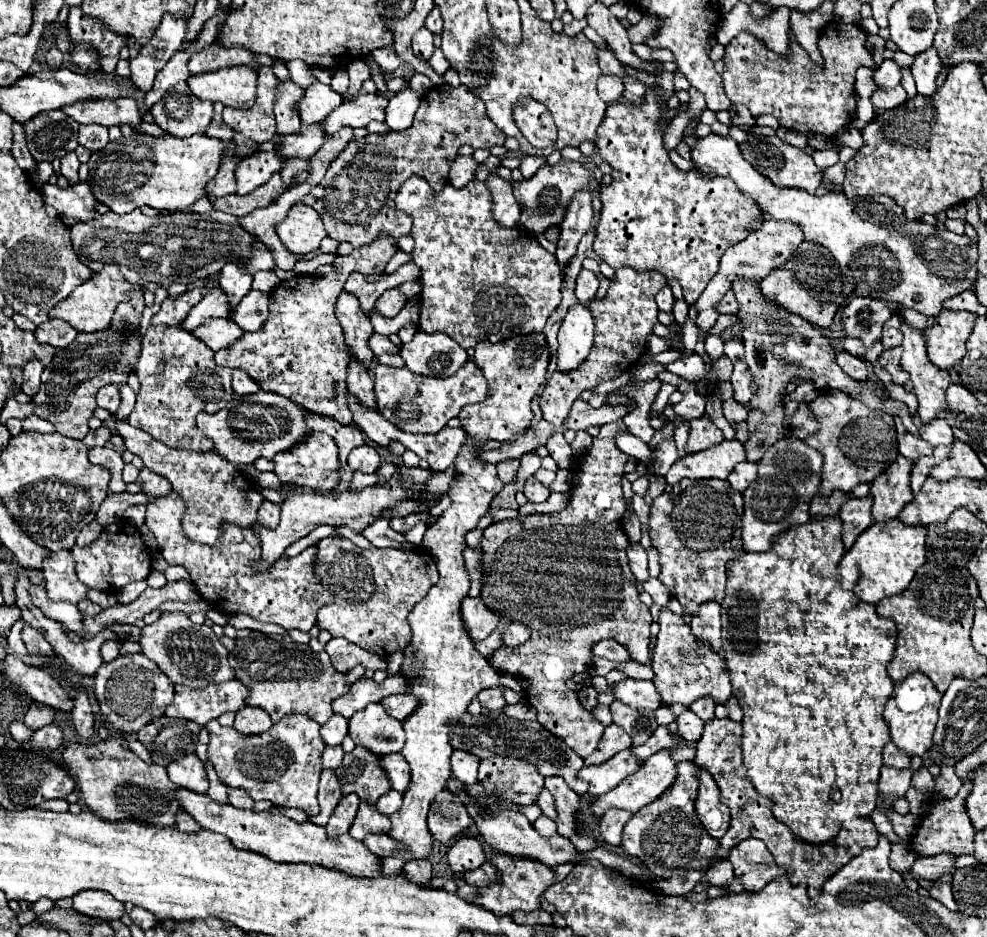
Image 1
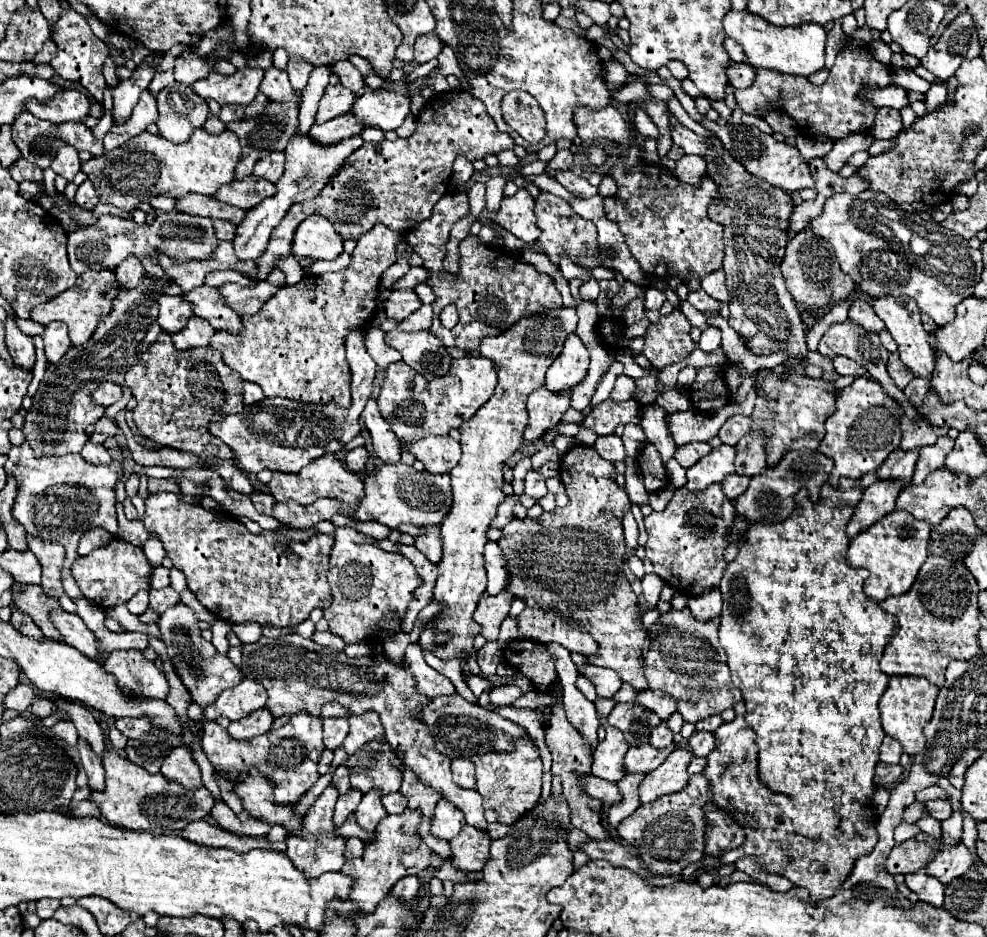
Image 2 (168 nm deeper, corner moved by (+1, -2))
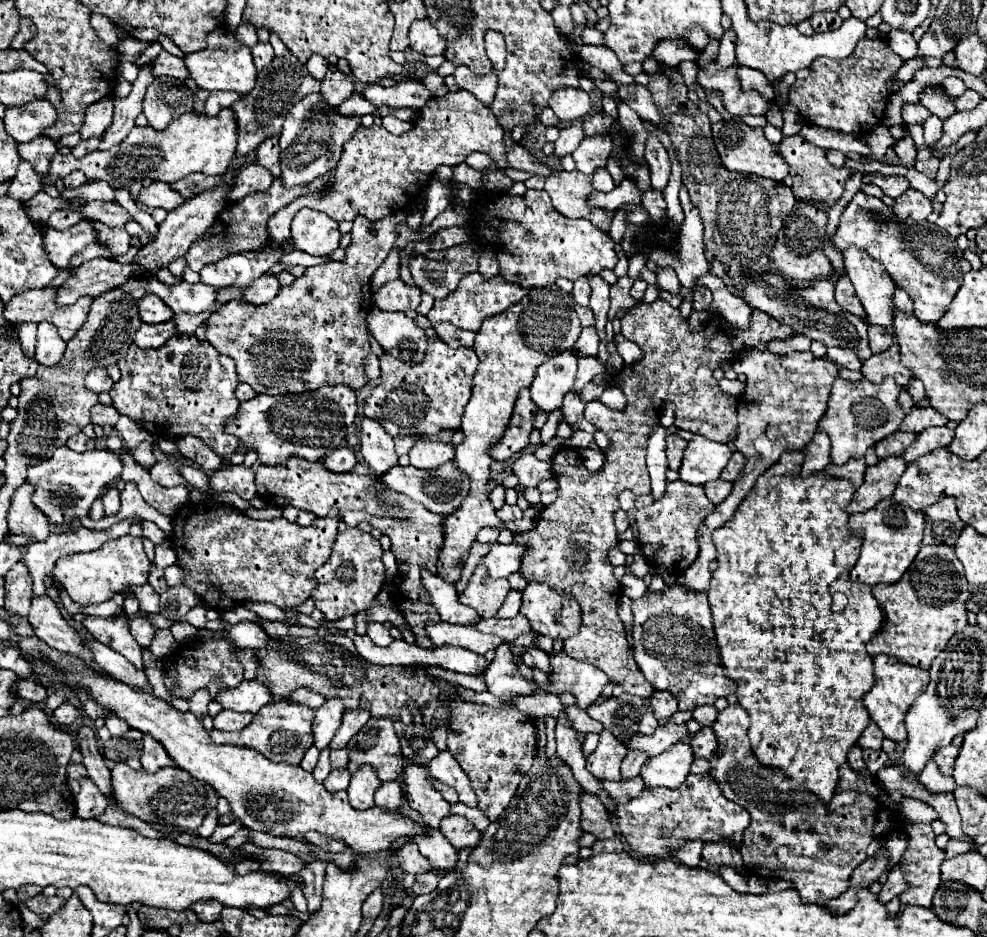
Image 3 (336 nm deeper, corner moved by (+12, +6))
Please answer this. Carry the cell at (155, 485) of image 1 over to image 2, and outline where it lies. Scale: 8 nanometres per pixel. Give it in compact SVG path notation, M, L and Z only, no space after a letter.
M149 478L149 492L151 494L155 494L155 492L175 492L175 494L179 494L179 482L175 478L167 478L167 480Z

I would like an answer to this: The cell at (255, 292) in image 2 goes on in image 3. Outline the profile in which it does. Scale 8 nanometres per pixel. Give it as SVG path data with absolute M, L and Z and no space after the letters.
M264 274L250 286L250 304L268 304L278 294L280 284L276 276Z

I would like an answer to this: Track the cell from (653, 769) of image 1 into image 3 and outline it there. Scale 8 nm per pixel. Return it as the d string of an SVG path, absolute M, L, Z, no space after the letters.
M678 742L670 746L666 752L654 758L648 758L644 762L644 768L640 770L644 786L646 788L654 788L654 786L678 788L690 774L692 760L694 756L692 756L690 744Z

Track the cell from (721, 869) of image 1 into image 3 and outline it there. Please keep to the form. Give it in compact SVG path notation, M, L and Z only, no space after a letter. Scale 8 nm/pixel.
M720 866L720 876L734 888L734 890L742 890L742 892L748 892L746 888L746 880L734 870L734 868L728 868L728 866Z

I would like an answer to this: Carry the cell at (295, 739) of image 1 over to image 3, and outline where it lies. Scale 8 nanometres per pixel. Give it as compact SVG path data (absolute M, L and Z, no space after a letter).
M272 702L272 704L266 704L264 708L260 708L254 714L254 720L250 722L250 726L246 726L244 730L222 732L222 730L212 728L208 732L208 738L212 740L212 744L232 744L232 746L252 748L252 750L264 754L272 762L286 762L286 764L298 766L304 752L312 746L312 720L314 720L314 710L304 704Z

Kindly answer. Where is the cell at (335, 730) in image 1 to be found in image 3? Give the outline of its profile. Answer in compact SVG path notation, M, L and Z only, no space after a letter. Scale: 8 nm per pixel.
M338 698L326 700L326 704L316 710L314 724L312 724L312 734L314 734L314 746L318 750L328 748L334 732L340 726L342 714L344 714L344 704Z

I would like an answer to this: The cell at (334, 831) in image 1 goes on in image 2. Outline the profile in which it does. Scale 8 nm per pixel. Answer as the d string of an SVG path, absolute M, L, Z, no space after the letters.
M351 788L347 794L341 794L341 796L339 796L337 806L335 806L335 816L333 816L335 826L343 824L343 822L347 820L347 816L357 810L357 804L361 802L361 796L363 796L363 794L361 794L357 788Z

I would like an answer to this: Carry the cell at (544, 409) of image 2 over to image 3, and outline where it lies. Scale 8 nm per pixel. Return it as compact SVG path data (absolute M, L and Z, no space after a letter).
M522 388L514 406L514 414L504 432L504 438L492 448L492 458L498 462L508 460L516 452L522 452L530 442L530 432L534 430L534 416L538 414L536 404L532 404L530 390Z

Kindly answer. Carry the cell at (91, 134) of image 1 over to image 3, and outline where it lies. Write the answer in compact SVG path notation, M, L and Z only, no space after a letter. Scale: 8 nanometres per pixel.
M48 100L6 108L4 124L16 142L32 142L42 136L44 128L56 124L56 108Z

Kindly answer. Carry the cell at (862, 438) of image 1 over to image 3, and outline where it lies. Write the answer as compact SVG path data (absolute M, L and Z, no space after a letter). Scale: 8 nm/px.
M838 376L834 380L826 414L820 418L818 424L818 430L826 432L832 440L832 464L842 466L850 458L858 460L866 454L868 448L872 448L876 442L894 434L900 428L904 412L896 402L898 394L900 386L894 380L884 380L882 384L874 384L866 378L844 380Z

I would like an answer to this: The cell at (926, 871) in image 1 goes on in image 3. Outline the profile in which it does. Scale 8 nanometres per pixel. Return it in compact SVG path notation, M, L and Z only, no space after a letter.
M950 838L948 840L948 846L944 850L946 858L954 858L954 856L964 854L964 852L970 852L970 844L966 840L956 840L956 838Z

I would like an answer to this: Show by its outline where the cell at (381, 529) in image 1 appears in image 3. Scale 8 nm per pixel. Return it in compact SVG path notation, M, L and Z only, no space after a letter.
M422 572L422 586L424 586L424 592L430 594L432 604L434 604L434 608L438 610L438 614L440 614L440 618L444 622L470 624L470 622L478 622L480 620L480 616L472 608L466 608L466 606L462 606L458 602L454 584L444 582L436 574Z

